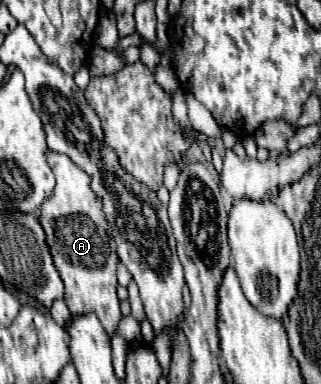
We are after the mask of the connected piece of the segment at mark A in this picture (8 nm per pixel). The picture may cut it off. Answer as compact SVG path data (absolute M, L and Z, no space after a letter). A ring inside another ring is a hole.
M47 150L47 160L57 178L57 184L53 196L49 196L49 200L43 200L37 218L45 230L53 264L65 282L67 308L73 316L81 316L85 312L97 314L105 332L113 336L121 320L119 298L115 292L119 256L109 232L109 222L105 220L105 212L101 212L101 200L97 200L89 188L89 174L81 172L81 168L77 168L69 156Z

